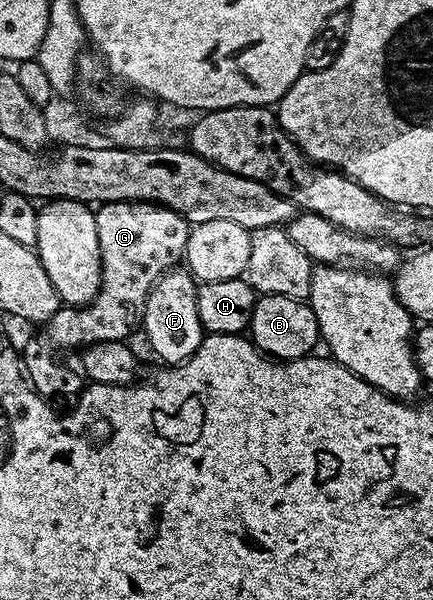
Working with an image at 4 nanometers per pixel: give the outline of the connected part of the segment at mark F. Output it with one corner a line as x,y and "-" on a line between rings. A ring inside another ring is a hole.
172,269
155,282
149,293
142,330
147,331
147,339
151,342
152,349
164,359
164,364
182,363
201,345
205,332
197,313
198,292
197,280
190,271

